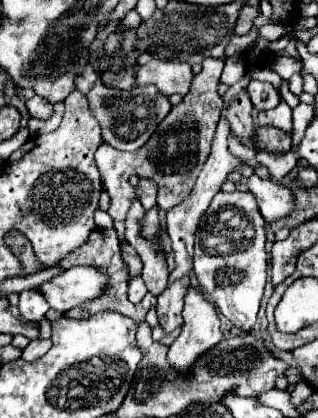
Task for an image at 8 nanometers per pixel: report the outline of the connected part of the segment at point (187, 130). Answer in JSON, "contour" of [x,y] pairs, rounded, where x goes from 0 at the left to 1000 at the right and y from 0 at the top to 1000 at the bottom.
{"contour":[[[648,141],[635,151],[635,170],[610,179],[597,218],[579,227],[572,246],[547,251],[528,280],[497,299],[484,323],[465,333],[465,342],[415,366],[371,361],[346,352],[340,342],[321,342],[302,361],[302,395],[314,404],[321,433],[346,467],[346,495],[340,514],[352,524],[396,524],[396,510],[415,486],[415,443],[403,438],[409,419],[484,428],[497,443],[497,495],[528,505],[553,490],[566,490],[604,457],[610,433],[642,400],[642,385],[654,380],[660,347],[673,333],[673,313],[698,270],[698,232],[686,227],[679,208],[692,199],[704,146],[698,141]]]}

